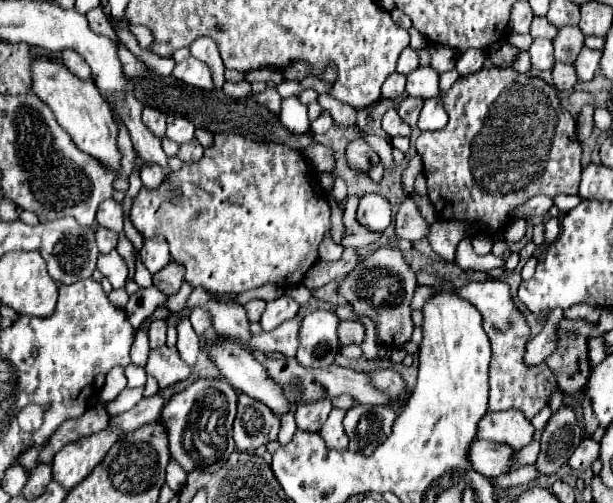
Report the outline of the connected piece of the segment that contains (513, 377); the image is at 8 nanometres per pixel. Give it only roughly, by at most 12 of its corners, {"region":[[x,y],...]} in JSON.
{"region":[[504,281],[462,285],[492,343],[490,411],[532,419],[558,389],[526,367],[530,327]]}

